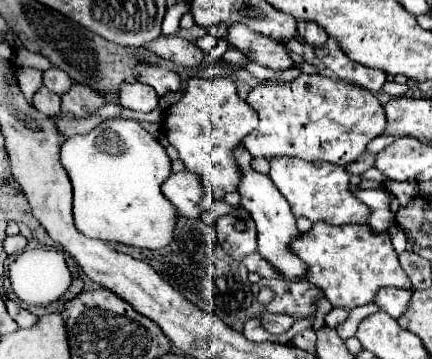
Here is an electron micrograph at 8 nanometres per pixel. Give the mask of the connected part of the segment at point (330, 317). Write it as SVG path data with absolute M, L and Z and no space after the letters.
M332 307L332 311L328 311L328 313L326 313L326 325L334 329L334 327L336 327L336 325L340 325L346 317L348 317L348 311L346 311L346 309Z

